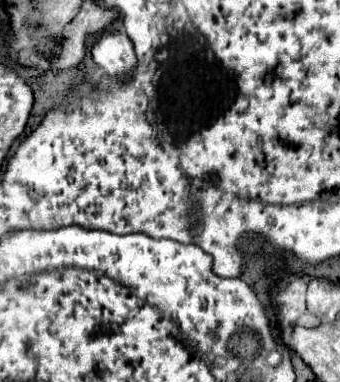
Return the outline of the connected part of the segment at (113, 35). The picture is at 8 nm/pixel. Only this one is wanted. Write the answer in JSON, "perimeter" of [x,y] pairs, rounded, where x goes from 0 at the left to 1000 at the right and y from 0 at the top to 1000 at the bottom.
{"perimeter":[[[318,79],[271,115],[271,152],[324,199],[371,199],[400,178],[400,141],[382,99],[365,84]]]}

